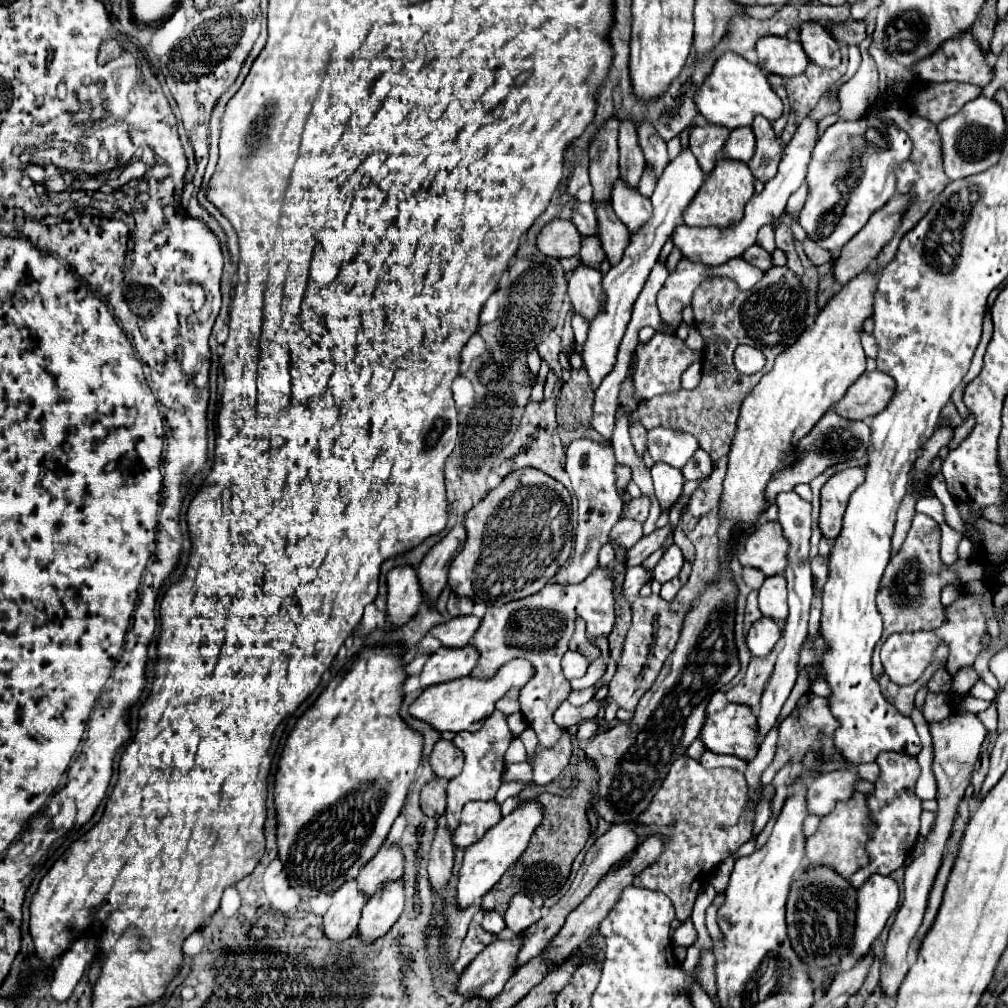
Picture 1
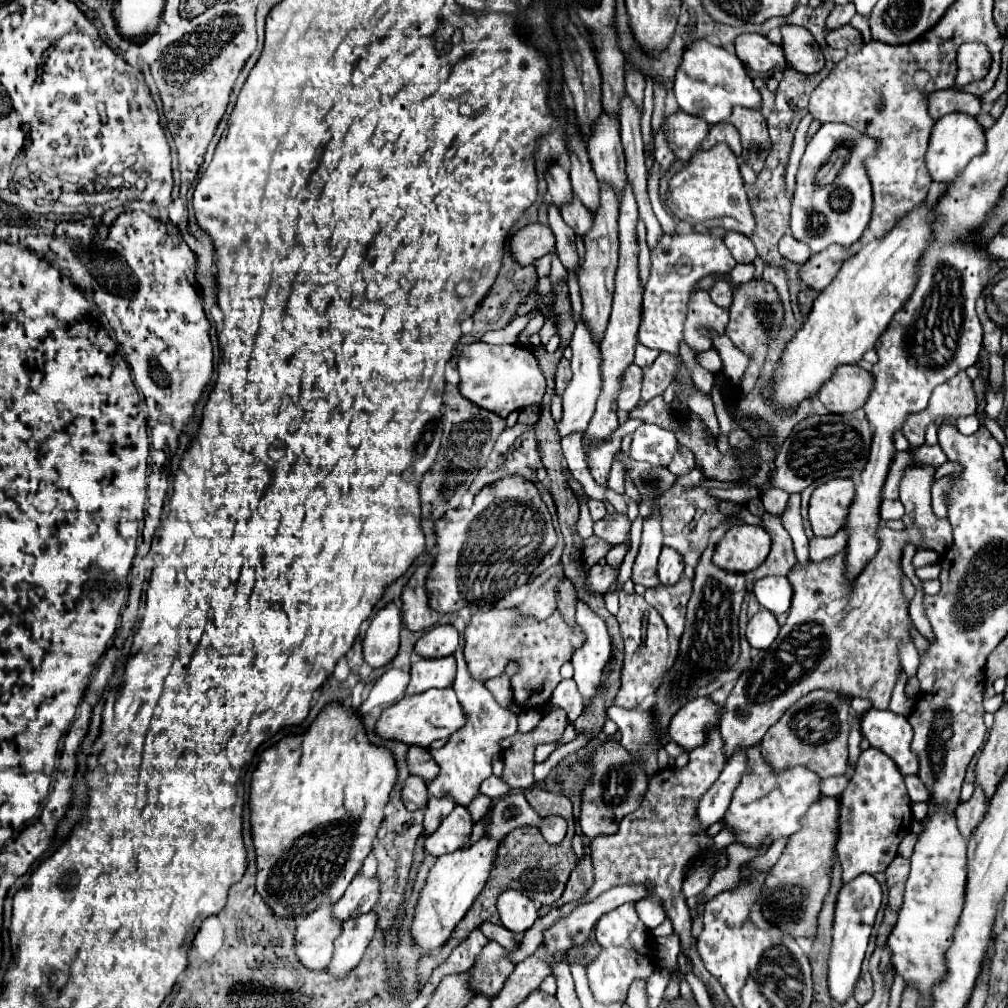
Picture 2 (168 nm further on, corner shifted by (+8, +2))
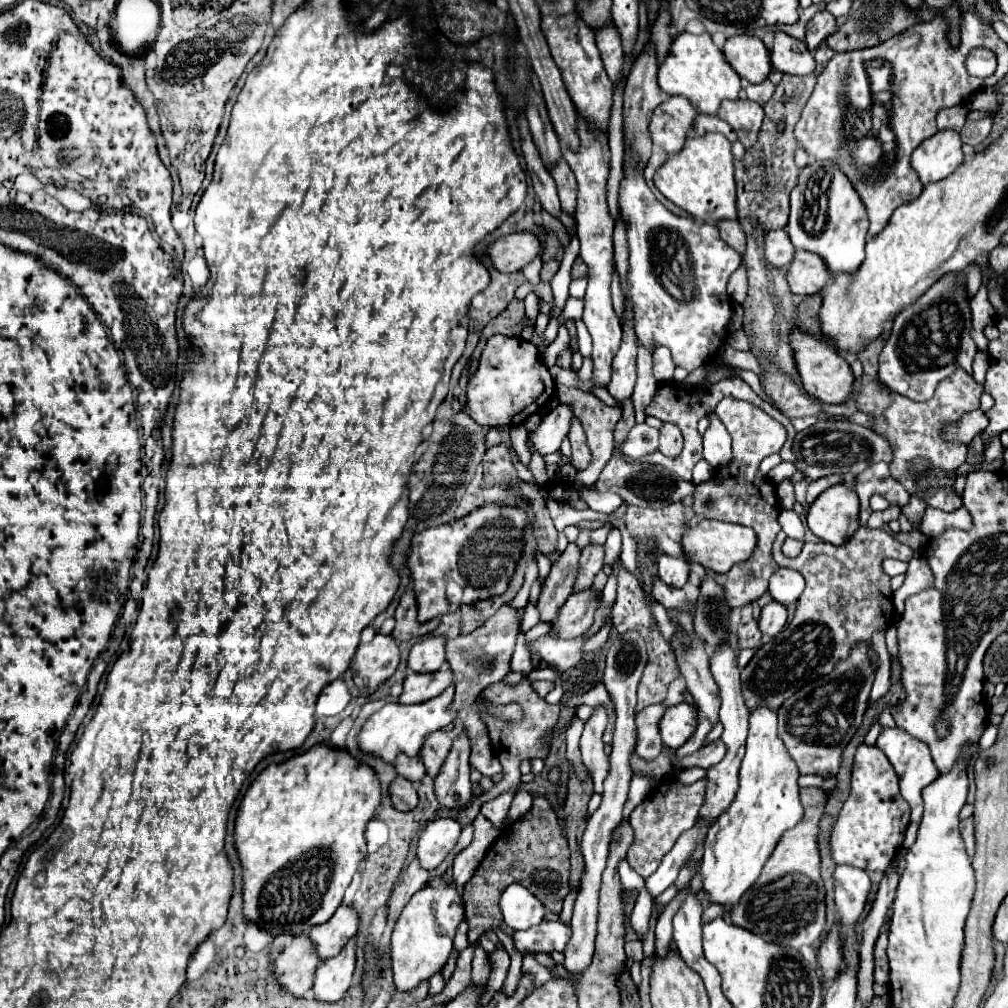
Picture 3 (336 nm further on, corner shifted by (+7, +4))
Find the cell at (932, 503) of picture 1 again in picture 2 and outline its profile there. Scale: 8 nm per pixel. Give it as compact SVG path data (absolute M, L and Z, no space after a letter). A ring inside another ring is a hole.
M883 501L883 521L887 519L901 519L905 507L901 501Z

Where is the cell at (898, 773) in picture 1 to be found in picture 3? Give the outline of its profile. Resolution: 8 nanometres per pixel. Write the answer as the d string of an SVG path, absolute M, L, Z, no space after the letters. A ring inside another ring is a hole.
M862 743L856 749L852 767L852 791L840 809L840 815L830 833L830 855L834 863L852 865L858 869L886 871L892 855L902 849L904 831L910 823L908 803L904 803L896 773L888 767L886 755L876 745Z

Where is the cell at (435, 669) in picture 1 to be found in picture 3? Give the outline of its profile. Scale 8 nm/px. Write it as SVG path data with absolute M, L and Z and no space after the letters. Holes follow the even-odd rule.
M442 669L442 671L436 671L432 675L416 675L416 673L410 673L404 679L404 691L398 697L398 701L402 705L424 703L428 699L438 697L450 683L452 683L450 669Z

